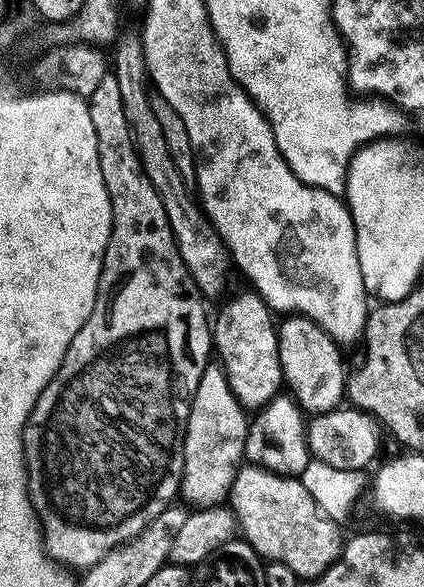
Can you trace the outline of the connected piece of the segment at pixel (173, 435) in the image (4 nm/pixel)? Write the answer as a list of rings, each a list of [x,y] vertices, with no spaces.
[[[108,73],[99,87],[93,91],[91,97],[86,98],[87,106],[89,107],[89,119],[93,122],[93,131],[97,134],[97,155],[98,162],[101,166],[101,179],[107,188],[107,194],[111,200],[111,234],[109,235],[109,243],[105,247],[105,259],[101,267],[101,275],[99,276],[99,286],[97,287],[97,295],[95,296],[95,306],[89,315],[89,319],[85,319],[85,327],[81,327],[81,331],[77,331],[77,335],[73,335],[73,343],[69,343],[69,351],[65,351],[65,359],[61,363],[61,367],[57,371],[57,375],[53,375],[53,379],[45,387],[45,391],[41,391],[41,395],[37,399],[37,403],[33,407],[33,411],[27,416],[27,425],[23,429],[23,462],[27,464],[27,494],[31,496],[31,506],[35,509],[35,516],[39,518],[39,527],[43,531],[43,548],[52,562],[58,563],[60,566],[69,567],[65,565],[72,565],[75,569],[80,571],[88,571],[96,565],[97,562],[102,560],[107,553],[119,548],[124,543],[135,540],[140,533],[143,532],[147,526],[151,525],[157,515],[168,505],[172,504],[180,496],[181,486],[183,484],[183,444],[185,443],[185,435],[187,434],[187,420],[191,414],[191,401],[195,397],[197,391],[197,383],[201,383],[201,375],[205,371],[205,367],[212,360],[213,357],[213,325],[209,320],[209,313],[207,317],[207,309],[205,298],[199,292],[195,281],[187,272],[185,263],[181,259],[179,249],[175,245],[175,236],[171,234],[169,227],[169,219],[165,215],[165,207],[163,201],[157,195],[157,191],[153,187],[153,183],[149,183],[147,174],[143,172],[143,168],[139,163],[139,156],[135,154],[135,145],[132,143],[131,132],[129,131],[128,123],[125,121],[125,111],[121,104],[121,91],[118,90],[117,81],[114,74]]]

